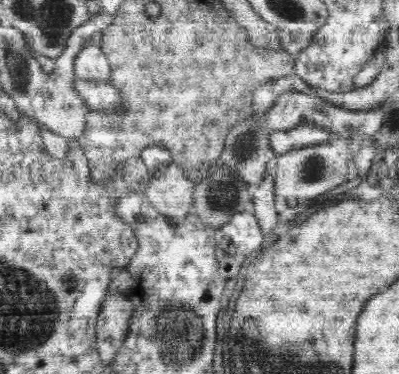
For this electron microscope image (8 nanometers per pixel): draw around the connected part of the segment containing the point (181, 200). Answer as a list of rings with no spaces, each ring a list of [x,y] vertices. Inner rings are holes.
[[[172,161],[162,172],[152,175],[144,193],[160,214],[181,223],[192,212],[195,185]]]

